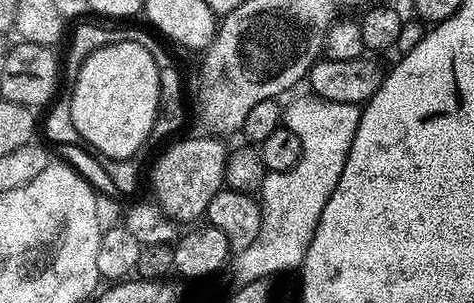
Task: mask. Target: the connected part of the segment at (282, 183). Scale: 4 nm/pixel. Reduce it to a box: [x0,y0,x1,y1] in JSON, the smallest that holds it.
[230,95,361,286]

